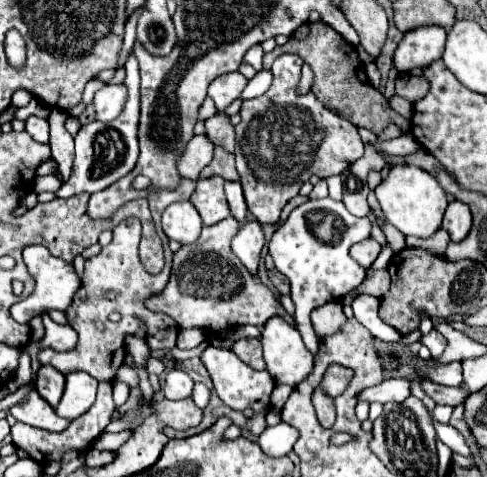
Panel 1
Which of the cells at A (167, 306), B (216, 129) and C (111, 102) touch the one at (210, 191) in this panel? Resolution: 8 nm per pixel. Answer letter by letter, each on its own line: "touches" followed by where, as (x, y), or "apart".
A: touches (217, 222)
B: apart
C: apart

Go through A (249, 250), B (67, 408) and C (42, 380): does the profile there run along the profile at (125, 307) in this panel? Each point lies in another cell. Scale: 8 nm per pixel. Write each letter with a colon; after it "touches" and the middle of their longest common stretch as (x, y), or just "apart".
A: apart
B: touches (85, 371)
C: touches (54, 367)

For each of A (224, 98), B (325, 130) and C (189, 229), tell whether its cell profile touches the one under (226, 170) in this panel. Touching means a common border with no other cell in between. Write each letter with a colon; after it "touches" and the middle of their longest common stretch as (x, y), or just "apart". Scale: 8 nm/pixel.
A: apart
B: touches (235, 168)
C: apart

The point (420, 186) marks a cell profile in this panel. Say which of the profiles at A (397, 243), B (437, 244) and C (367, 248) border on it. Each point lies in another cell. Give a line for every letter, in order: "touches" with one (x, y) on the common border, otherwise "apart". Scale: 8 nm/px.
A: touches (396, 228)
B: touches (422, 237)
C: apart

